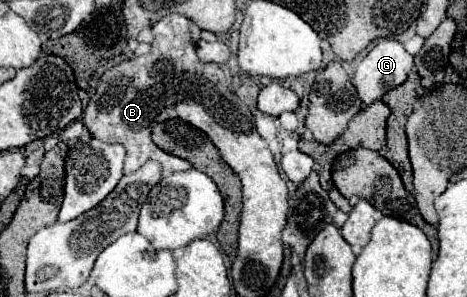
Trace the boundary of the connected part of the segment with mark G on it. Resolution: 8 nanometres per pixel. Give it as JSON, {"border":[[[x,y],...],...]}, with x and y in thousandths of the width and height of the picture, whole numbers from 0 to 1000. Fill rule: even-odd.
{"border":[[[818,128],[769,212],[752,266],[777,354],[812,340],[829,306],[867,279],[884,232],[884,185],[842,128]]]}

